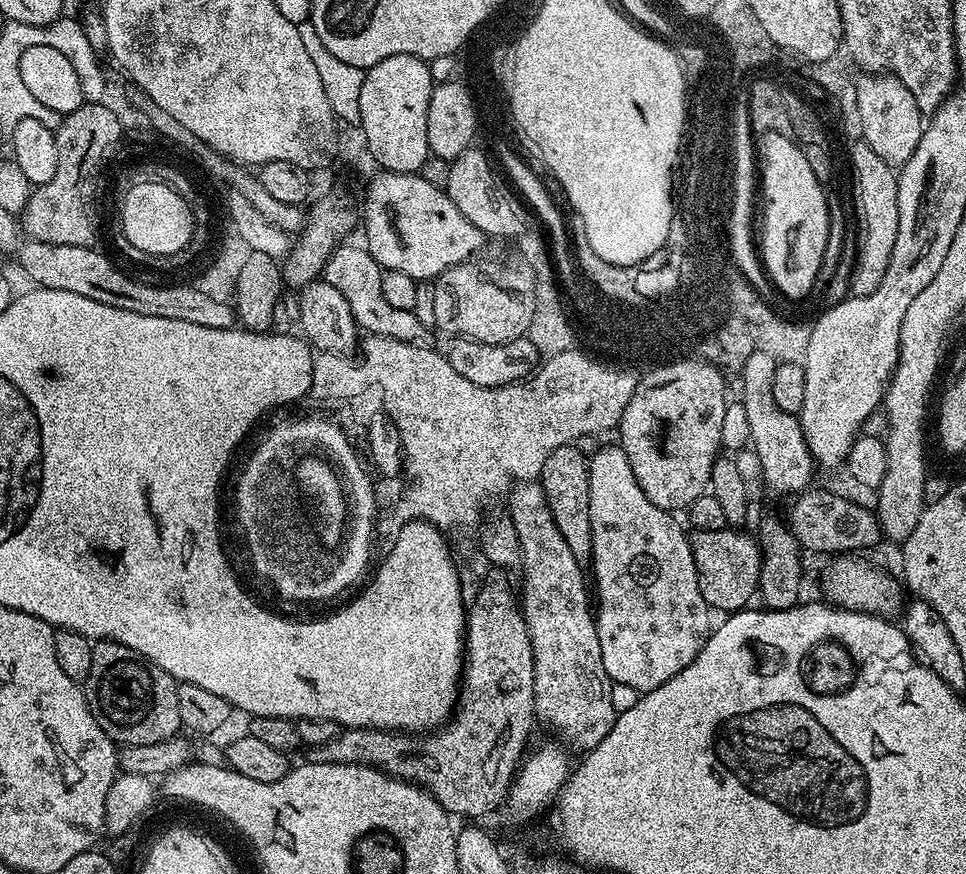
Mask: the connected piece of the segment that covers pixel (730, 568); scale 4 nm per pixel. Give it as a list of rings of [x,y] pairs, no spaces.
[[[725,526],[713,532],[693,531],[690,536],[696,573],[698,574],[698,586],[702,590],[702,598],[708,604],[709,609],[716,611],[717,608],[718,611],[724,612],[720,614],[731,614],[747,609],[753,603],[758,592],[761,551],[757,537],[755,535],[747,536],[746,532],[744,530],[733,530]]]

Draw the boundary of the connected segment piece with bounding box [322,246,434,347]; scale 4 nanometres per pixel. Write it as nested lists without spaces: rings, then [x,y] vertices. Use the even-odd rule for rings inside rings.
[[[341,246],[336,249],[324,267],[322,276],[348,301],[358,328],[367,335],[390,337],[407,344],[431,347],[434,342],[432,341],[433,331],[424,326],[412,311],[395,309],[390,302],[386,301],[386,298],[383,298],[381,278],[383,268],[368,253],[367,247],[348,247]]]

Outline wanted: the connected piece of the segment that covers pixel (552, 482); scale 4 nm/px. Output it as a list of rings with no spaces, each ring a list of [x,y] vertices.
[[[565,446],[555,448],[546,458],[546,466],[542,466],[538,483],[546,494],[546,502],[550,506],[550,514],[566,538],[566,546],[570,546],[570,554],[582,566],[592,562],[592,531],[590,530],[590,486],[588,485],[587,455],[579,452],[579,447]]]

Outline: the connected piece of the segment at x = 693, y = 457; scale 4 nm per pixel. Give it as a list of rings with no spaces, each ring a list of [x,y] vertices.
[[[695,358],[695,359],[696,360],[676,360],[673,362],[673,364],[662,364],[666,362],[660,362],[657,363],[660,364],[657,366],[657,368],[650,369],[649,372],[645,374],[645,376],[641,375],[639,379],[637,379],[636,389],[634,390],[634,394],[630,398],[630,402],[626,406],[626,410],[622,414],[622,418],[620,419],[618,425],[618,433],[620,432],[620,437],[618,437],[619,446],[626,454],[626,458],[630,458],[630,470],[634,470],[634,478],[638,478],[638,486],[642,486],[642,494],[646,494],[646,498],[650,498],[650,502],[654,506],[658,506],[659,508],[665,508],[667,512],[671,512],[671,513],[675,513],[677,511],[676,508],[680,508],[680,510],[687,509],[688,504],[690,502],[694,502],[694,498],[698,498],[699,496],[705,495],[705,493],[709,491],[710,488],[709,480],[711,478],[712,463],[714,460],[716,460],[718,453],[721,451],[722,448],[722,445],[720,443],[720,439],[722,438],[722,414],[726,414],[726,406],[729,403],[726,397],[724,397],[724,377],[726,376],[725,373],[721,371],[720,368],[716,367],[713,364],[709,364],[707,360],[703,358]]]

